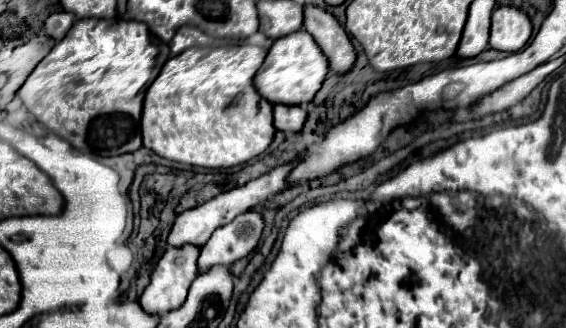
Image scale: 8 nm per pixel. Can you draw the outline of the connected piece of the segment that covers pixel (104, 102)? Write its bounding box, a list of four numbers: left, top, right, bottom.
[18,18,170,156]

